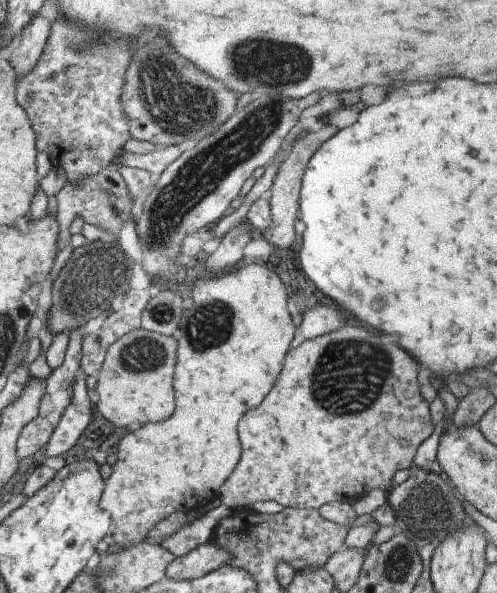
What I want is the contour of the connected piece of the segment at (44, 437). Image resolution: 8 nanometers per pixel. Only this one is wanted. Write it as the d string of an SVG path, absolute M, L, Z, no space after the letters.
M37 417L29 421L22 429L16 442L16 456L27 458L27 456L37 457L43 446L45 446L50 434L51 425L45 418Z

